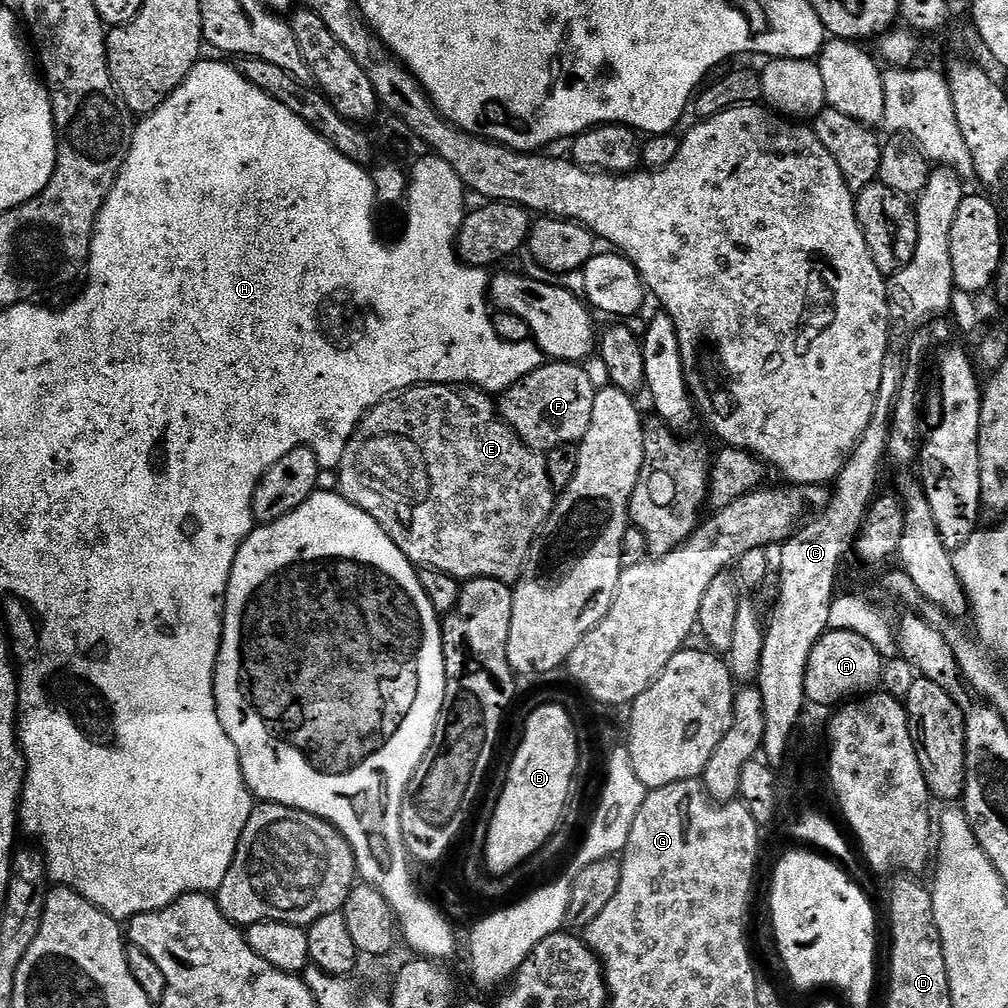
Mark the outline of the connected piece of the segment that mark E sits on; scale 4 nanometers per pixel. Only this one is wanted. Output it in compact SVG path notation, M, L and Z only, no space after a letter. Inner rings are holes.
M418 384L415 388L408 388L405 392L389 396L381 404L374 406L360 421L356 433L350 438L346 446L346 454L342 454L338 473L340 495L345 496L366 514L370 514L370 518L374 518L374 522L378 522L378 526L386 530L394 546L398 546L398 550L406 554L410 563L424 570L453 576L455 580L461 582L488 578L500 580L509 586L515 585L524 569L528 552L540 535L540 527L548 521L550 514L556 509L558 495L557 489L553 488L550 482L545 457L520 441L516 431L500 415L497 401L482 388L458 384Z

